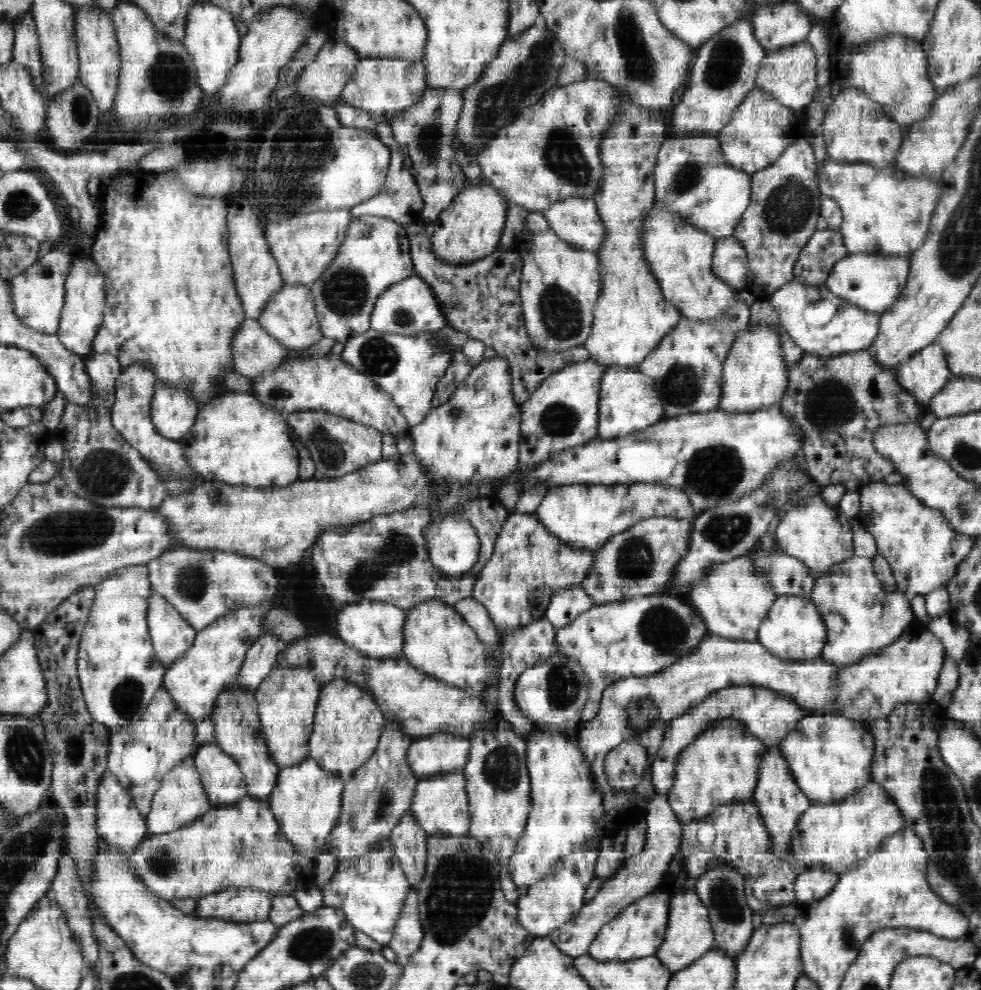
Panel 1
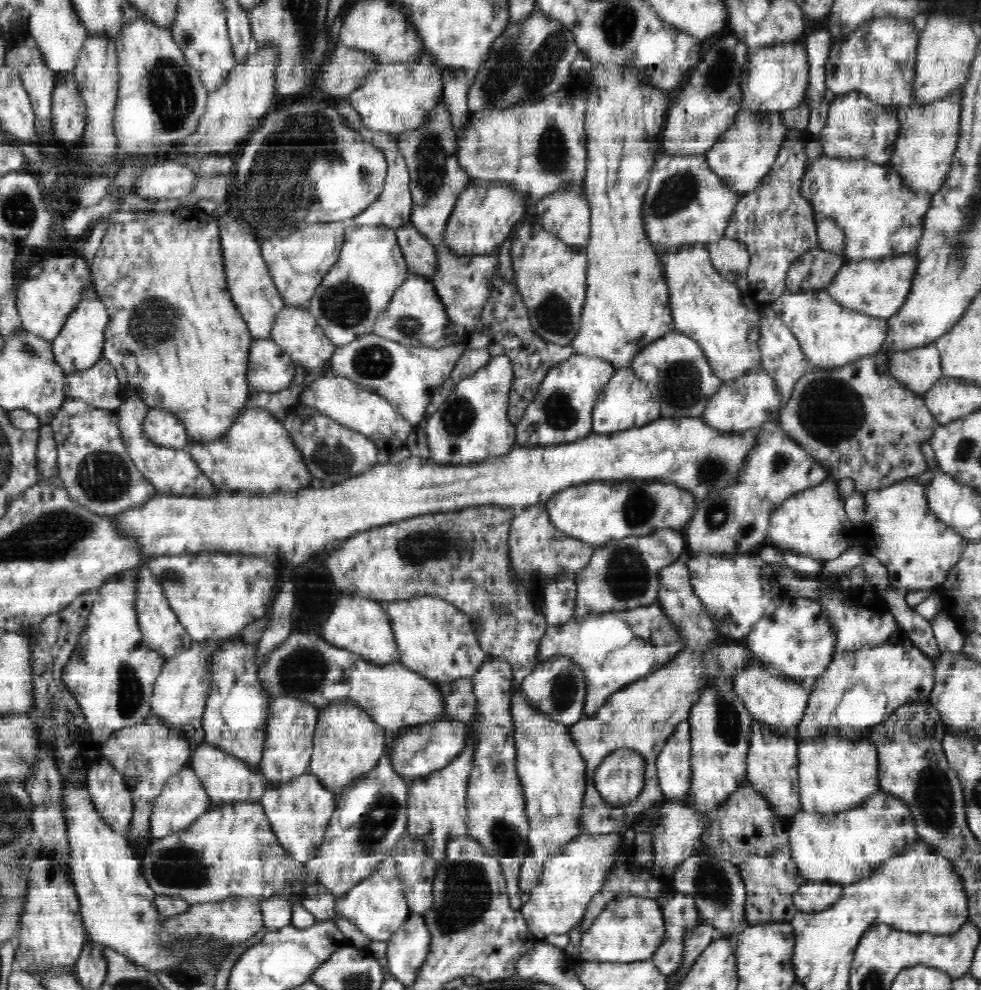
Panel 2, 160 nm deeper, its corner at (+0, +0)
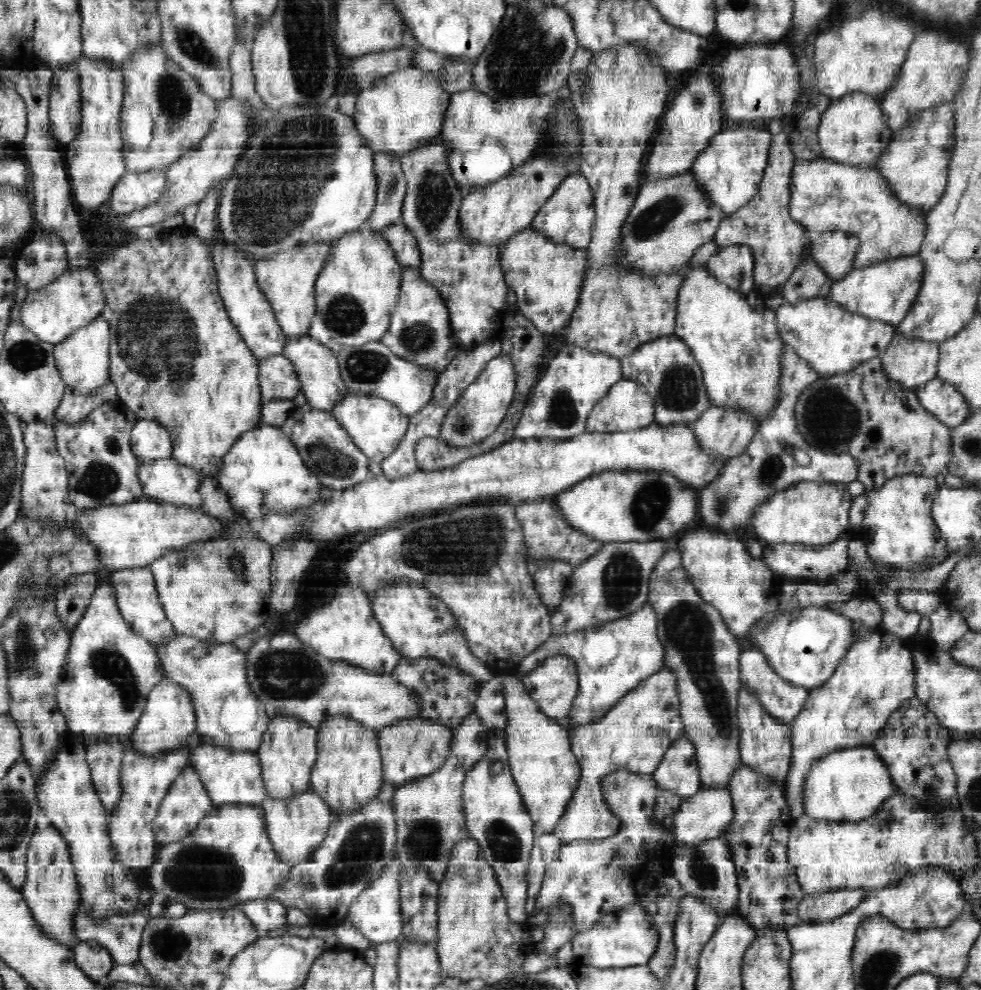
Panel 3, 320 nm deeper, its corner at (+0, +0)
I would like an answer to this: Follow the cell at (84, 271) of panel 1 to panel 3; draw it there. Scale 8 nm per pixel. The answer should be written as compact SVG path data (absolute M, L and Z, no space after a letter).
M102 315L96 317L92 322L88 322L80 329L74 330L65 337L64 340L55 344L54 354L55 363L59 368L60 374L63 377L65 387L73 388L72 391L76 394L81 394L81 396L91 398L94 396L102 386L104 386L108 380L110 380L110 359L109 359L109 332L111 331L111 326Z

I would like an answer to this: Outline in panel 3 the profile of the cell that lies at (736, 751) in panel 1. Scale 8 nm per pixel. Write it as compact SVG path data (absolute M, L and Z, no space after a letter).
M671 541L670 550L664 554L660 563L657 564L652 572L650 578L650 603L657 614L657 632L659 635L659 640L662 641L663 648L666 651L665 658L665 668L672 669L678 675L678 695L680 702L680 714L683 720L685 737L687 740L690 740L693 743L693 747L696 748L696 761L698 771L700 772L700 782L701 788L705 791L728 791L728 783L730 783L731 778L734 776L735 772L739 770L742 765L741 755L740 755L740 728L739 728L739 719L738 719L738 698L739 698L739 688L742 687L739 670L739 656L742 650L736 641L736 637L730 633L728 627L725 626L724 619L720 616L720 611L717 608L714 608L709 602L706 602L698 594L696 587L692 584L691 579L688 576L688 572L685 571L685 568L681 564L681 554L679 549L672 548L674 542Z

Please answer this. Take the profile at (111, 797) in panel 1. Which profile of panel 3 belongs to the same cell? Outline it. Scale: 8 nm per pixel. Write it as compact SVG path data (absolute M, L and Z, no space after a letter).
M108 738L86 745L91 779L103 808L108 812L116 811L122 800L121 762L124 756L121 739Z

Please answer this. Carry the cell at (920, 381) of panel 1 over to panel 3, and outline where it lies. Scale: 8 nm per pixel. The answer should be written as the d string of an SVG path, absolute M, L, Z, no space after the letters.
M895 334L879 357L889 379L900 383L905 389L915 391L936 378L939 343Z

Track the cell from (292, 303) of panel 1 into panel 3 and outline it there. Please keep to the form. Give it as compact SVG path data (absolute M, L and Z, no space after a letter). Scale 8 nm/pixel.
M294 333L286 335L283 355L292 361L300 379L302 392L307 400L307 405L314 410L331 412L331 409L342 396L349 392L342 380L340 369L337 363L337 353L331 351L322 341L316 340L310 333Z

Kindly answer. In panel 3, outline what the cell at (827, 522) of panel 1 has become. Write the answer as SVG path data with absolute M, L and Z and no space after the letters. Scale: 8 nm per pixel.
M799 482L786 487L786 490L776 493L766 503L758 508L753 518L755 522L756 539L766 543L790 543L810 547L822 547L830 545L836 539L846 536L852 527L849 525L849 510L853 496L848 492L847 483L825 482L808 483Z

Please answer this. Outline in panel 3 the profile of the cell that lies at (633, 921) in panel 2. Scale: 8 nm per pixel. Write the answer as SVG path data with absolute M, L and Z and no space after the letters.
M634 901L622 909L614 909L612 912L605 913L592 928L584 932L577 932L571 943L576 964L583 964L592 968L624 968L647 965L659 946L659 931L655 927L654 917L647 912L646 907L640 901Z

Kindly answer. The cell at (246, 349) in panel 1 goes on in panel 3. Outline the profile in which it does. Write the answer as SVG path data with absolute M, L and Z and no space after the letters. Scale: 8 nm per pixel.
M283 354L258 360L258 380L262 402L294 399L301 389L292 361Z

